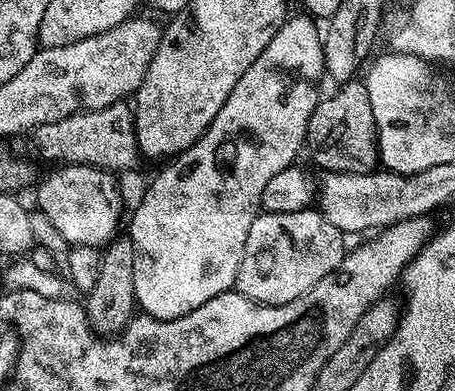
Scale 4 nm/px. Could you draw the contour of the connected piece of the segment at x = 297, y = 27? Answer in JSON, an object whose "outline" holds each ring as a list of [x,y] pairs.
{"outline":[[[309,16],[301,17],[287,17],[280,32],[276,32],[276,36],[272,36],[268,48],[264,48],[264,52],[260,52],[260,56],[256,56],[256,60],[248,68],[248,72],[244,72],[244,76],[240,76],[236,88],[232,88],[232,96],[228,96],[228,100],[224,100],[224,108],[220,108],[220,112],[216,112],[216,120],[212,120],[212,124],[202,133],[202,137],[193,146],[190,146],[186,153],[177,155],[169,164],[163,165],[166,167],[155,176],[154,183],[147,188],[142,203],[134,210],[134,215],[131,218],[129,215],[128,237],[132,240],[136,252],[134,275],[136,276],[137,305],[152,318],[172,320],[184,316],[188,312],[200,308],[200,304],[208,304],[208,300],[212,300],[212,296],[220,296],[237,283],[240,260],[244,256],[244,244],[248,240],[248,228],[252,228],[252,224],[262,210],[264,184],[268,184],[268,180],[272,180],[272,176],[276,176],[276,172],[284,172],[284,168],[295,165],[297,158],[294,157],[297,156],[298,149],[300,151],[303,149],[306,140],[308,120],[320,101],[318,81],[324,78],[326,69],[326,57],[322,51],[323,35],[320,33],[319,27],[318,30],[314,27],[317,26],[315,19]]]}

